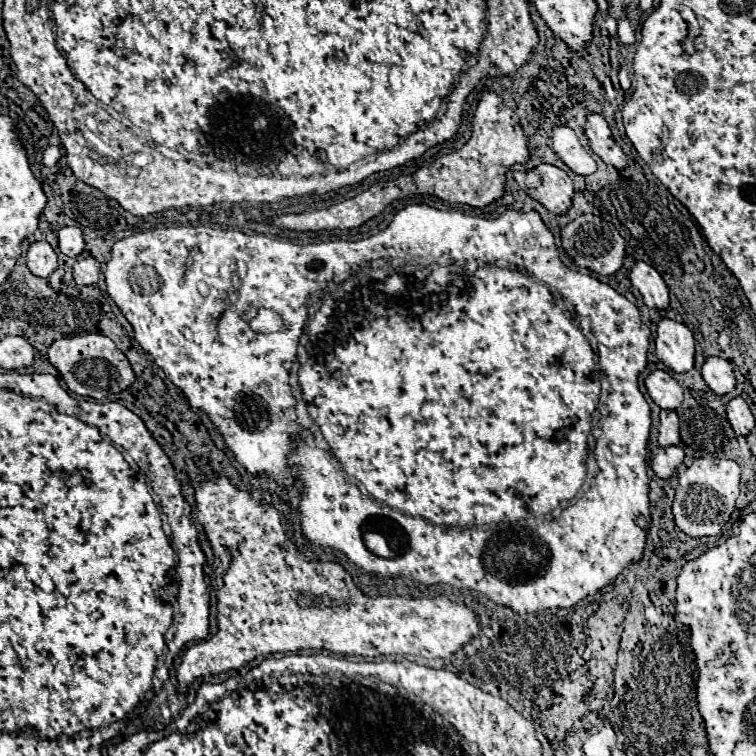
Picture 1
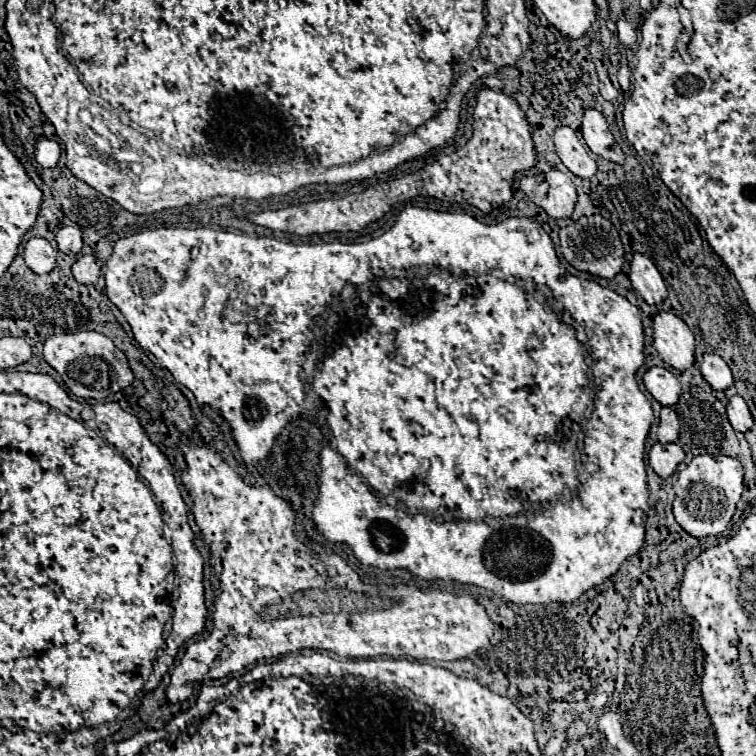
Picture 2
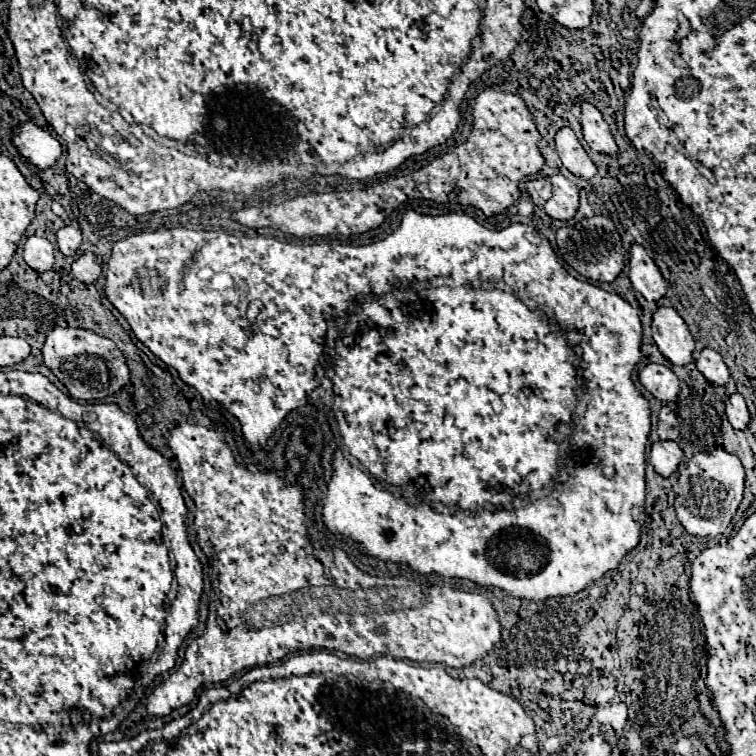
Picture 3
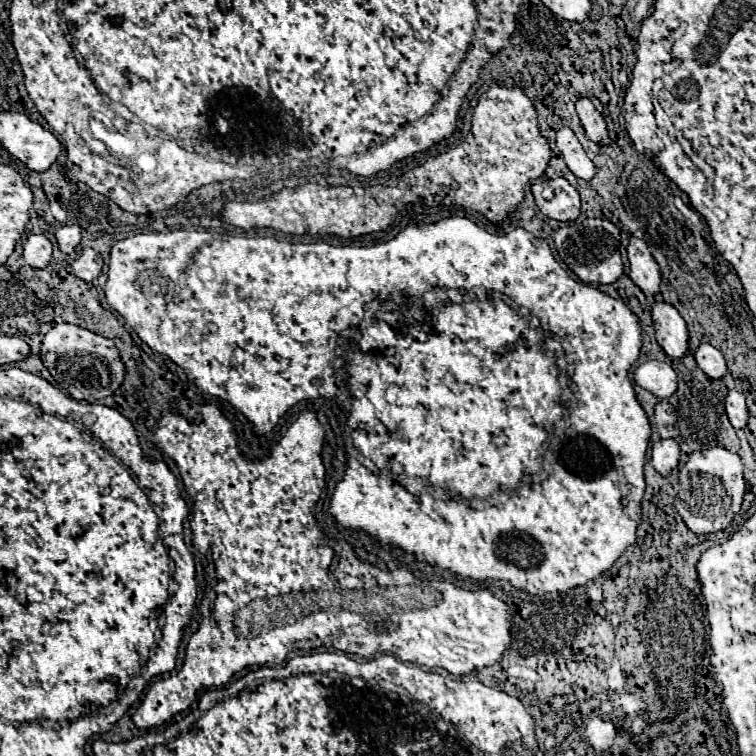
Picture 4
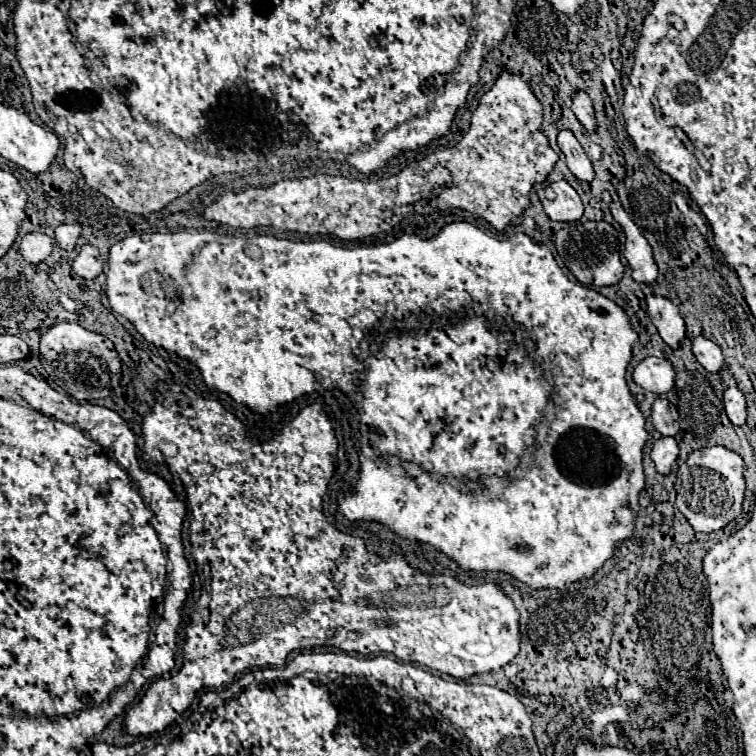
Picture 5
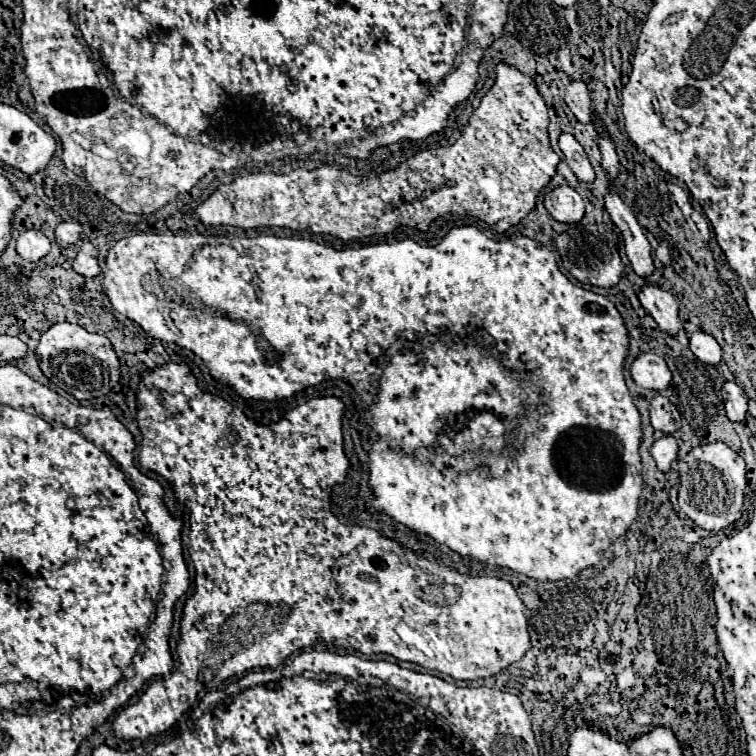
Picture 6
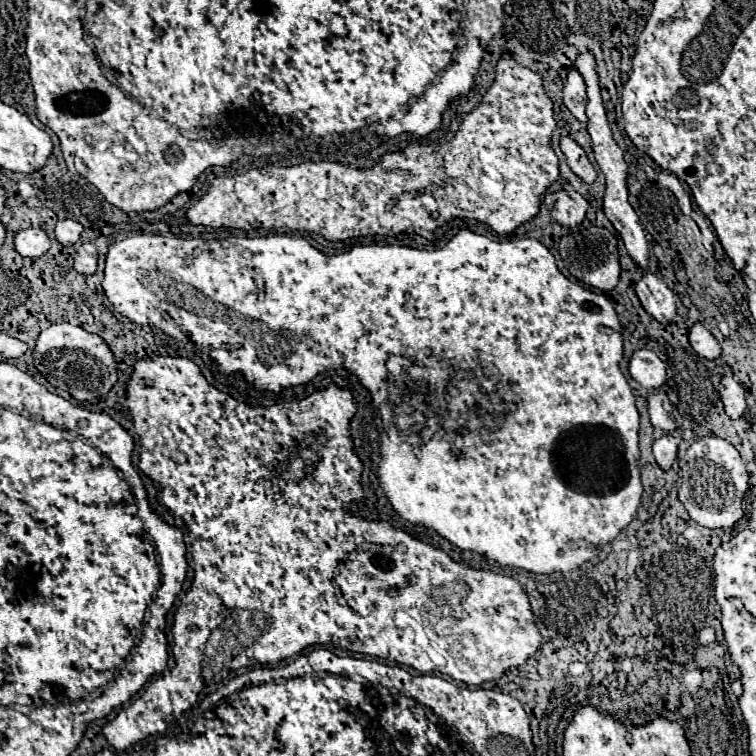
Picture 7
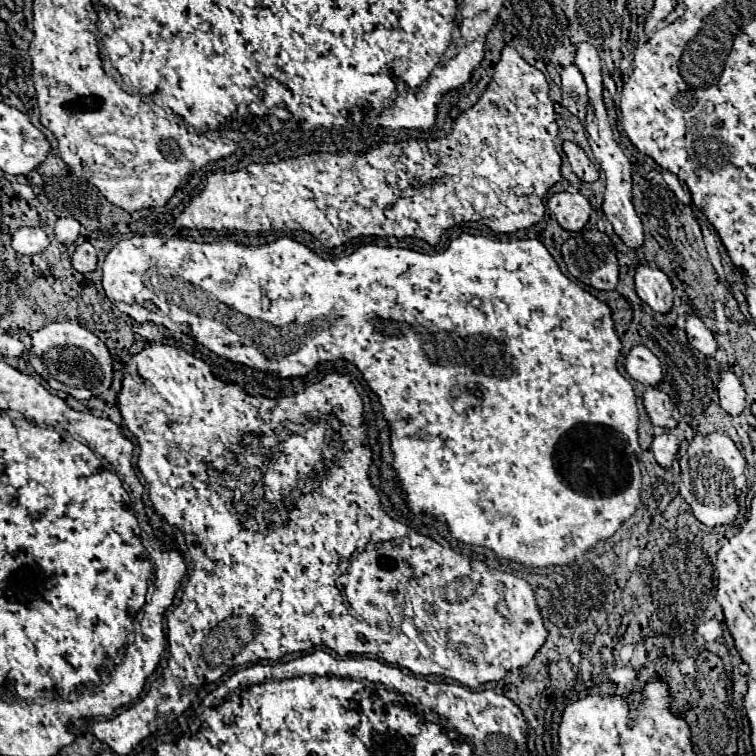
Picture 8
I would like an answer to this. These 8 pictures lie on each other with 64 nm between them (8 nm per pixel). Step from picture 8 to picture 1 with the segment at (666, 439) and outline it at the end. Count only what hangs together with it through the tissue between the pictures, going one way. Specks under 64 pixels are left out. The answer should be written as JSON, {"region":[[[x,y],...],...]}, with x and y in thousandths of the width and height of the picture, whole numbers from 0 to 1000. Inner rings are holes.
{"region":[[[884,590],[884,593],[868,593],[860,606],[860,619],[865,622],[868,630],[873,632],[886,632],[894,619],[902,614],[905,598],[899,590]]]}

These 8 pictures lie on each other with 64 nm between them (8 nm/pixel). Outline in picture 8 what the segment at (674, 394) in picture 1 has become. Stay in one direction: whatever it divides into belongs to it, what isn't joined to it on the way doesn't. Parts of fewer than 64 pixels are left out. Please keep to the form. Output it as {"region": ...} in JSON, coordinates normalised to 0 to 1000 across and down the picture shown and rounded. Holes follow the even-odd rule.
{"region":[[[849,455],[839,458],[828,474],[825,487],[833,495],[833,500],[849,505],[852,511],[868,511],[876,503],[876,489],[870,474]]]}

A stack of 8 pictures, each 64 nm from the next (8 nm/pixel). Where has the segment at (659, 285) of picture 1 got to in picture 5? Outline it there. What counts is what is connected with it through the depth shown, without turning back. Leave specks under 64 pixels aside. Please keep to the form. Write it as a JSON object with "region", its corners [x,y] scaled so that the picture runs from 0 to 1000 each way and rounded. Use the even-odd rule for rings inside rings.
{"region":[[[810,267],[807,278],[810,278],[812,291],[823,299],[823,304],[828,310],[828,333],[825,333],[825,339],[828,339],[833,354],[836,354],[836,368],[844,370],[844,373],[865,376],[865,370],[870,365],[870,354],[865,349],[860,323],[854,320],[847,302],[839,296],[839,291],[823,275],[820,267]]]}

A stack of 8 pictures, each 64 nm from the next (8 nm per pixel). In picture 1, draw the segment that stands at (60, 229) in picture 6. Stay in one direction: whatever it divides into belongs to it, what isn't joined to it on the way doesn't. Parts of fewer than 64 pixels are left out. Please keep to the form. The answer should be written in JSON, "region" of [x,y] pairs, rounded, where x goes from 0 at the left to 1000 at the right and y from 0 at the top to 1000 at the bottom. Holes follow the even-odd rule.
{"region":[[[103,299],[98,302],[82,302],[77,307],[77,325],[79,325],[79,333],[87,336],[87,339],[106,339],[108,331],[111,331],[111,315],[108,315],[108,304]]]}

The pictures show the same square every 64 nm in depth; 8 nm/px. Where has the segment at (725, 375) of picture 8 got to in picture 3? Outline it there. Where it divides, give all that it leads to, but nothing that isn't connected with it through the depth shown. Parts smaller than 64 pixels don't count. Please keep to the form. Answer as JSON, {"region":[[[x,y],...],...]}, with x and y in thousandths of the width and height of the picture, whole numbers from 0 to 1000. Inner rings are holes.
{"region":[[[971,519],[963,532],[960,532],[960,550],[968,561],[971,569],[984,569],[992,558],[992,548],[989,548],[989,540],[987,540],[987,532],[981,526],[981,521]]]}

